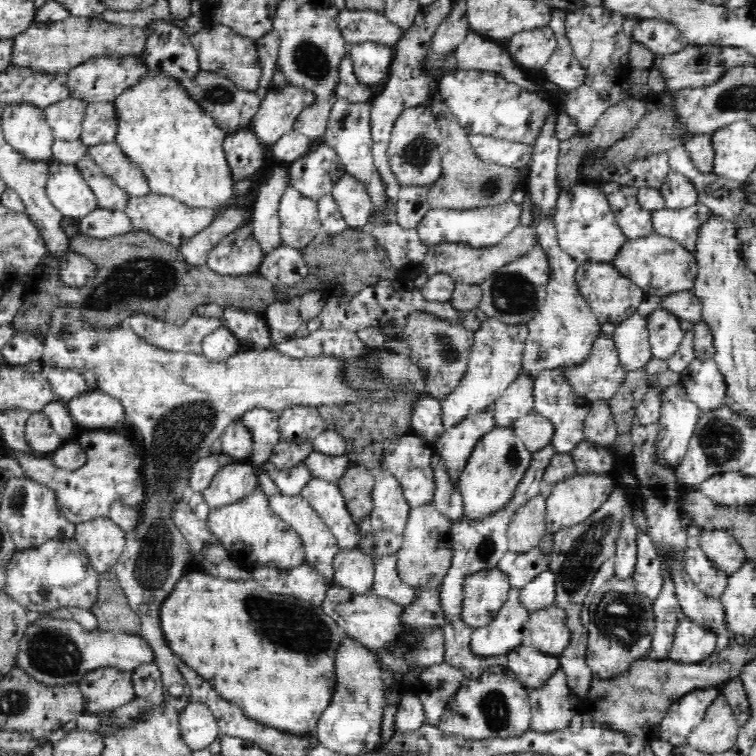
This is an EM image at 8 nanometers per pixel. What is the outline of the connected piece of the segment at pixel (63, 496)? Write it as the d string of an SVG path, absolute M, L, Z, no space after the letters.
M84 430L78 440L79 445L86 453L86 460L78 470L64 471L56 467L50 459L20 459L19 463L23 467L23 476L32 479L34 482L50 489L54 493L56 509L62 513L62 516L71 523L82 524L91 520L102 519L109 516L114 504L120 504L124 507L130 507L138 512L144 512L145 504L148 503L148 496L145 489L140 470L137 467L142 461L141 458L135 458L133 442L120 431L96 431Z

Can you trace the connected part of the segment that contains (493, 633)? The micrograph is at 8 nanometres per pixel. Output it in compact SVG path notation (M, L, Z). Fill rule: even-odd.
M509 589L509 595L505 606L501 608L498 616L487 627L472 631L470 636L470 653L478 657L499 657L514 652L522 646L522 638L528 633L527 622L529 612L518 603L518 590Z

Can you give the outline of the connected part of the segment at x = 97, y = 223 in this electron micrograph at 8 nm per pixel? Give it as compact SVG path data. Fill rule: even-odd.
M98 207L78 220L80 234L95 239L113 239L133 231L130 219L124 211Z

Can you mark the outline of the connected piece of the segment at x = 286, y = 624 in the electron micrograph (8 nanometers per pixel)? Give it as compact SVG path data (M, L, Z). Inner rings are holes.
M188 569L187 573L183 575L179 583L174 587L173 594L165 600L161 610L161 619L162 626L166 628L166 638L170 640L169 644L172 646L171 649L176 652L176 656L180 656L180 659L184 660L188 666L192 666L202 678L205 678L212 685L212 688L223 699L229 700L240 707L246 718L290 735L298 735L300 737L317 736L319 720L333 703L334 694L336 694L338 688L337 654L347 638L347 632L332 616L321 609L321 605L312 604L288 595L272 594L252 578L237 581L233 579L225 580L221 577L214 577L207 572Z

